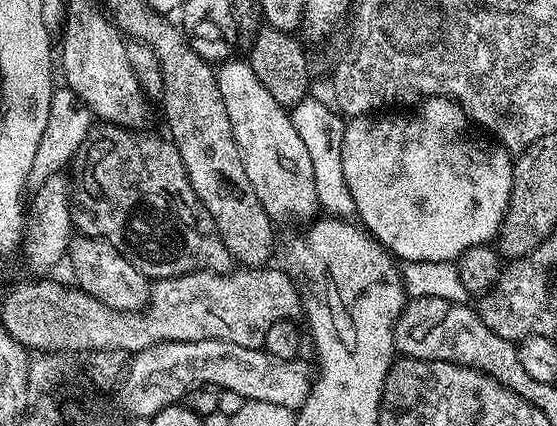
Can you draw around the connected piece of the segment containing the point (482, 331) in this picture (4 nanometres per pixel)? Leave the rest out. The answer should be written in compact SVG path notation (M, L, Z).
M437 297L410 299L395 322L395 349L413 359L445 360L472 367L517 393L519 386L535 386L537 380L522 368L518 347L497 335L480 318L476 309L464 303Z

